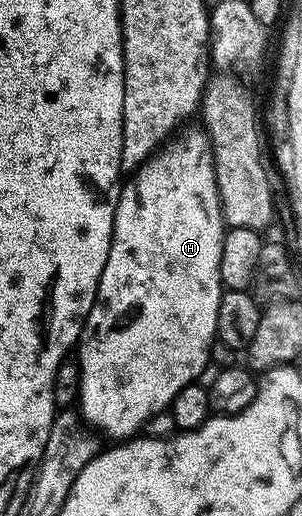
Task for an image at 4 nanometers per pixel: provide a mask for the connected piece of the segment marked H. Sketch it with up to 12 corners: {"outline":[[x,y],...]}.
{"outline":[[204,132],[123,183],[78,408],[139,435],[217,339]]}

